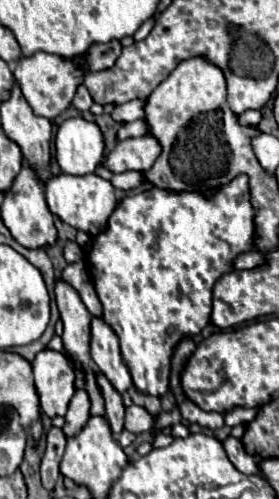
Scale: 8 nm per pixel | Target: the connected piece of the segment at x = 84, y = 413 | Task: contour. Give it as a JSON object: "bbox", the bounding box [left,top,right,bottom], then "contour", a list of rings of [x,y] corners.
{"bbox":[64,390,90,438],"contour":[[[76,390],[70,406],[68,406],[68,412],[64,416],[66,424],[64,424],[64,434],[66,438],[74,436],[74,432],[78,432],[78,428],[82,428],[82,424],[86,424],[86,420],[90,418],[90,400],[88,400],[88,394],[84,390]]]}

